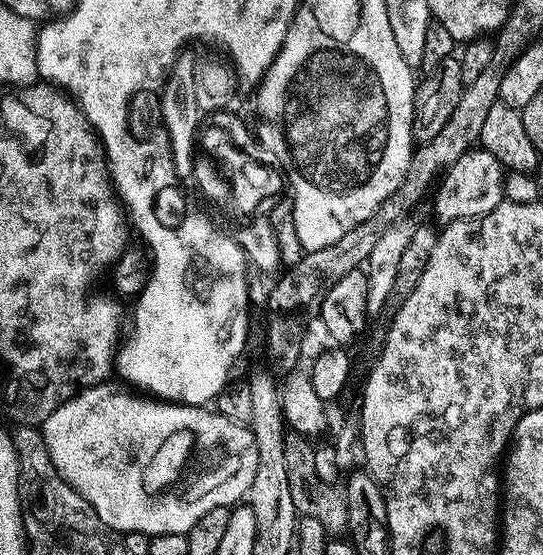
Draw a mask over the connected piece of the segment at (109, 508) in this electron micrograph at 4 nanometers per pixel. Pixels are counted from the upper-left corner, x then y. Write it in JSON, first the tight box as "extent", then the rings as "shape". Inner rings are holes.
{"extent":[41,385,227,535],"shape":[[[92,385],[90,389],[82,390],[70,397],[64,405],[57,407],[57,411],[53,411],[53,415],[49,415],[49,419],[45,419],[41,426],[41,432],[45,439],[45,447],[49,451],[49,459],[53,463],[53,467],[58,471],[59,477],[71,488],[76,489],[85,500],[93,507],[93,511],[97,511],[97,515],[101,519],[101,523],[105,523],[116,534],[126,535],[131,533],[145,533],[148,535],[154,535],[156,533],[168,532],[169,525],[166,525],[163,521],[157,521],[153,513],[145,513],[145,509],[153,509],[153,505],[145,505],[145,497],[141,491],[137,491],[137,499],[133,497],[133,501],[137,501],[137,505],[133,507],[131,511],[131,487],[161,487],[163,485],[163,479],[171,479],[181,463],[181,459],[185,457],[185,451],[187,451],[187,443],[189,443],[189,431],[203,431],[203,427],[211,427],[211,431],[215,431],[217,427],[227,427],[225,418],[222,412],[216,411],[214,413],[211,407],[200,407],[198,405],[184,405],[182,403],[168,403],[162,399],[148,399],[146,396],[134,397],[131,393],[103,393],[105,391],[103,385]],[[173,435],[179,435],[181,437],[181,443],[173,445]]]}

